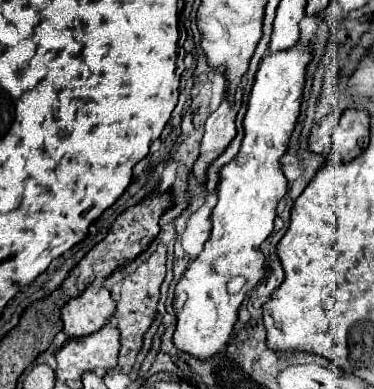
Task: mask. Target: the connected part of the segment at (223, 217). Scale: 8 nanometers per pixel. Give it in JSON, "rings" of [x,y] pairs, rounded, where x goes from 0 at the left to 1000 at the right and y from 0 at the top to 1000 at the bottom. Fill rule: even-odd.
{"rings":[[[794,113],[762,134],[735,134],[735,139],[709,144],[693,165],[687,190],[682,190],[682,216],[676,216],[660,293],[650,308],[655,350],[644,365],[644,386],[612,422],[602,422],[591,432],[591,463],[580,478],[580,530],[564,545],[564,571],[570,571],[564,607],[548,622],[543,648],[505,679],[500,699],[489,704],[489,715],[479,720],[479,730],[468,740],[463,792],[468,792],[468,812],[473,812],[473,838],[463,853],[463,884],[516,920],[559,925],[559,920],[570,920],[570,910],[586,910],[602,895],[602,884],[612,884],[644,776],[655,771],[660,751],[676,735],[687,735],[709,710],[714,663],[698,648],[698,627],[725,607],[741,519],[767,494],[767,463],[751,447],[746,406],[767,386],[773,350],[778,350],[794,298],[799,298],[805,226],[816,211],[816,170],[826,154],[832,154],[832,129],[821,123],[821,113],[805,113],[805,118]],[[623,710],[650,710],[660,720],[660,730],[644,740],[644,751],[618,761],[607,751],[607,725]]]}

